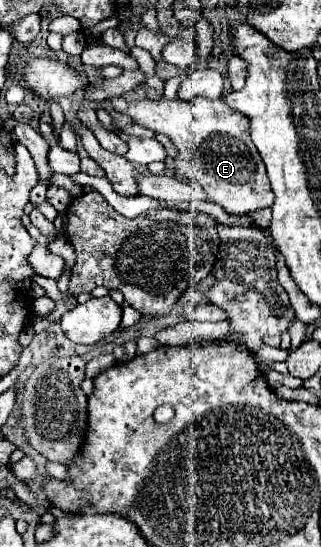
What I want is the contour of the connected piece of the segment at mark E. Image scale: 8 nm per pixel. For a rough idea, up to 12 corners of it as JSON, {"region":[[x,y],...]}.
{"region":[[221,98],[109,102],[167,136],[231,214],[273,204],[249,118]]}

